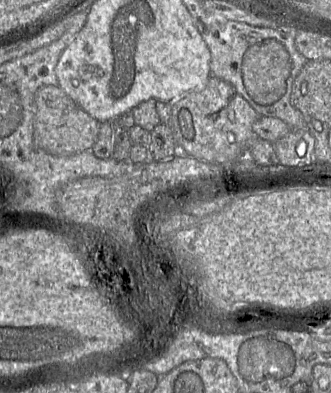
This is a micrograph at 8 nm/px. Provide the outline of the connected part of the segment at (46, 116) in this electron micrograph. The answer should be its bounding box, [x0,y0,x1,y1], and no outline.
[34,85,99,156]

